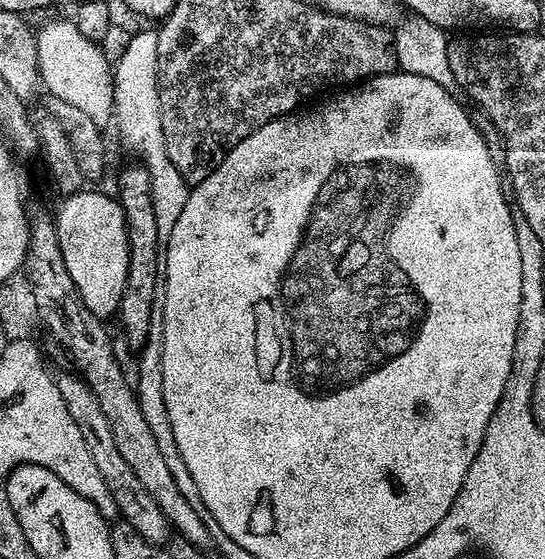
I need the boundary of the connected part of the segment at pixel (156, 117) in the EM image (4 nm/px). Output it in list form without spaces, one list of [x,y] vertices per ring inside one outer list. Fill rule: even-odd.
[[[136,31],[126,44],[121,58],[113,66],[114,110],[113,122],[119,132],[124,148],[137,152],[140,161],[145,164],[150,174],[150,194],[153,196],[153,212],[156,215],[158,240],[165,246],[173,226],[181,216],[185,202],[188,201],[188,185],[177,168],[169,161],[165,150],[164,131],[161,127],[160,92],[157,86],[157,38],[158,31]]]

